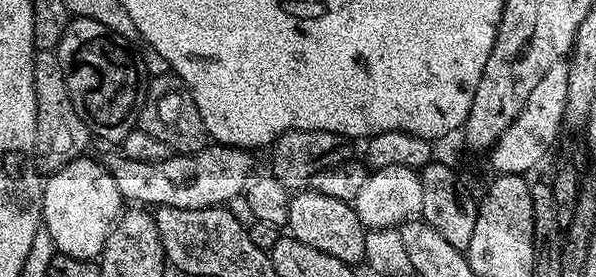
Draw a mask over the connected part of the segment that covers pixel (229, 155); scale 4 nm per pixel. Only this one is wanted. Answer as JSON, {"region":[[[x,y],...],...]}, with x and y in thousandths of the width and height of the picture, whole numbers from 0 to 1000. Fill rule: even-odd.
{"region":[[[347,520],[327,556],[294,556],[273,585],[243,585],[210,570],[191,549],[174,596],[183,614],[195,679],[201,679],[213,733],[238,751],[302,751],[304,758],[341,758],[351,744],[386,736],[393,711],[404,704],[423,653],[428,560],[404,527]]]}

